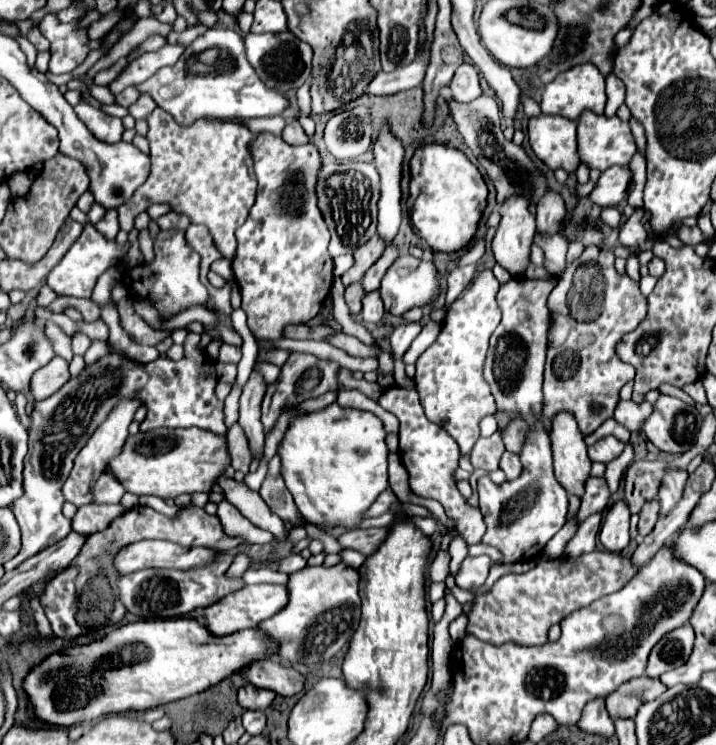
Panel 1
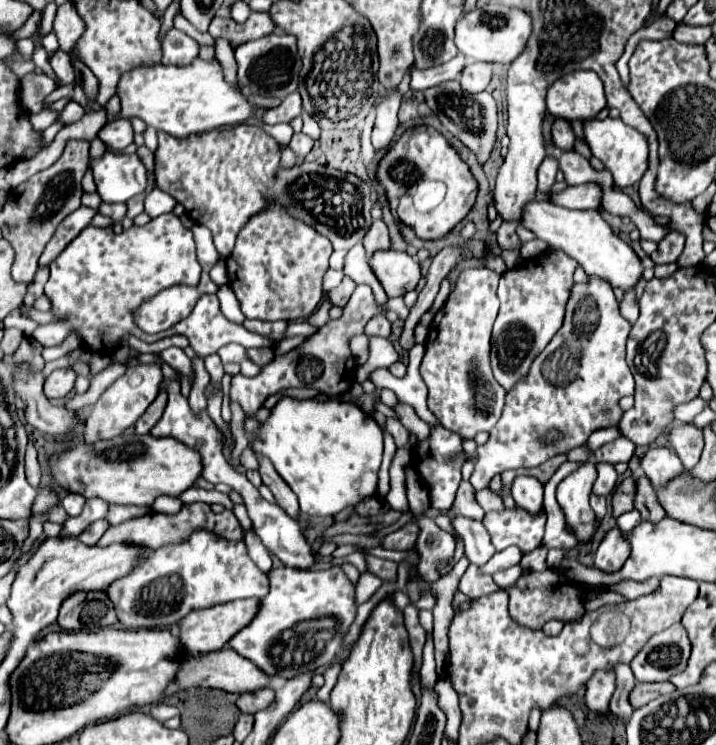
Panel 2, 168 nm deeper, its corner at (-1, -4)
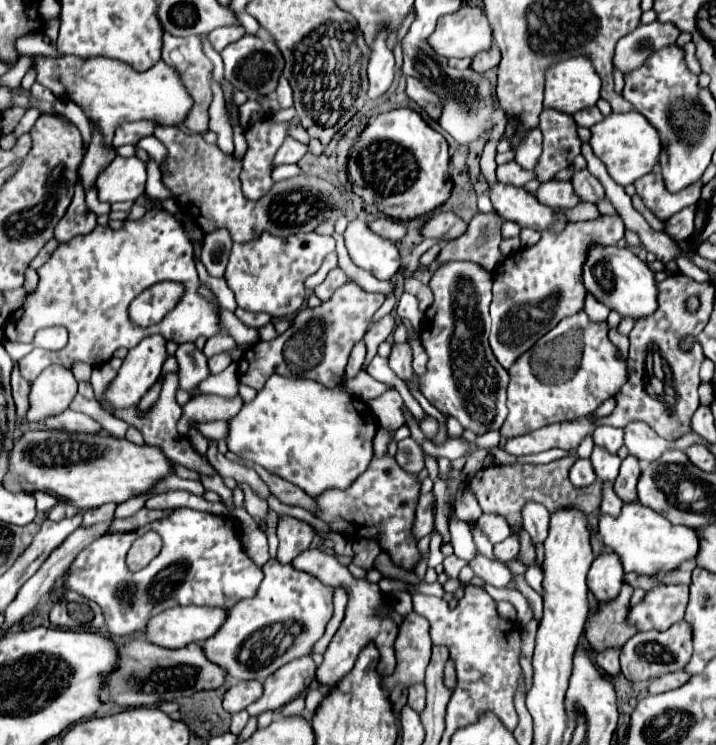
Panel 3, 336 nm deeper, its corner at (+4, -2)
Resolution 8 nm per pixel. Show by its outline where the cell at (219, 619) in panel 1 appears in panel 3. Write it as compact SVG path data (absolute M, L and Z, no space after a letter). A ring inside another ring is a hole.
M177 606L161 612L147 624L147 638L163 648L181 648L185 644L203 644L221 624L225 624L223 608Z

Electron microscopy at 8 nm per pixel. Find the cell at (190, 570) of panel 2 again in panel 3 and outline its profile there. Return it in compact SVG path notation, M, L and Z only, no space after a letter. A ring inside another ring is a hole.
M179 508L169 518L151 522L139 530L133 530L133 532L113 532L113 534L99 536L83 552L79 552L79 556L73 560L69 570L71 570L71 576L67 578L65 586L69 586L71 590L79 592L81 596L85 596L101 606L105 624L107 624L107 630L111 636L125 636L125 634L141 632L141 630L145 630L145 624L153 616L157 616L173 606L197 604L197 606L219 606L219 608L229 610L239 600L255 596L257 588L261 584L261 568L255 566L255 562L245 554L241 540L237 536L235 522L231 518L221 518L221 516L197 512L191 508ZM149 530L155 530L161 536L163 548L155 556L155 560L151 560L151 564L147 568L143 568L141 572L131 572L125 566L127 550L139 536L143 536Z

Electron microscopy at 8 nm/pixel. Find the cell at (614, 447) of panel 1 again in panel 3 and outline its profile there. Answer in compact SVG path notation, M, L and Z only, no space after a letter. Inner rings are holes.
M599 426L593 432L593 442L595 442L595 446L601 446L601 448L617 454L617 450L623 446L623 430L613 428L613 426Z

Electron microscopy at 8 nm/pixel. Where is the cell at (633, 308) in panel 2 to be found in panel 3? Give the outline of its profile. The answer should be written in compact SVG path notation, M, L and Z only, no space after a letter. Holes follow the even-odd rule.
M617 326L615 328L611 328L609 330L609 340L623 352L623 356L627 356L627 348L629 348L629 340L627 340L627 336L623 336L619 330L617 330Z

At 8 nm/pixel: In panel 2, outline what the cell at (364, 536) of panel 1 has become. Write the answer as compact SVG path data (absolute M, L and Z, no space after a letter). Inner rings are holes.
M416 524L402 526L400 530L396 530L396 532L392 532L392 534L388 534L384 538L382 548L388 548L388 550L410 550L410 548L416 546L418 534L420 534L420 528Z

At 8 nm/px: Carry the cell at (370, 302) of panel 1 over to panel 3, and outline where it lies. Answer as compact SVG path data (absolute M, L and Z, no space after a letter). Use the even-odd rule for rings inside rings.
M391 314L383 316L381 320L377 320L377 322L373 322L373 324L369 326L369 330L367 330L365 338L363 338L363 340L365 340L365 344L367 344L367 356L365 356L363 366L361 367L362 371L367 370L367 366L370 364L371 358L377 354L379 344L381 344L381 342L385 342L385 340L391 336L393 328L395 328L395 320L393 320L393 316L391 316Z

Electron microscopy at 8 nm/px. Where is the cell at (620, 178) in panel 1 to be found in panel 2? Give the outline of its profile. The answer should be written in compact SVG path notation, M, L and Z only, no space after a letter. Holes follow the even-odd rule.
M566 186L562 192L552 192L550 200L564 208L598 210L598 186Z

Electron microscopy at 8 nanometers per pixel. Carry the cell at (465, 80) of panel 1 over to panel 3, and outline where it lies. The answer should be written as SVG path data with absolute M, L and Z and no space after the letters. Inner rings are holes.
M493 46L489 52L481 52L481 54L477 54L477 56L473 58L473 62L471 62L471 70L477 72L477 74L485 74L487 70L495 68L495 66L499 64L499 60L501 60L499 48Z

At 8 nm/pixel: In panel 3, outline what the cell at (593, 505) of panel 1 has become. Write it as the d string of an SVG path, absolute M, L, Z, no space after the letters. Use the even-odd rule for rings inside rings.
M595 446L593 454L591 454L591 464L593 464L593 470L601 482L613 484L613 480L617 478L617 472L619 472L621 458L609 454L605 448Z

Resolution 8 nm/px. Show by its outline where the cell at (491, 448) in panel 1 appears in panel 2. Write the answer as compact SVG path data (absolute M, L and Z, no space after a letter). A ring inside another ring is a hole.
M590 278L590 284L572 288L562 328L532 362L528 374L506 394L502 418L490 432L488 442L478 446L480 458L470 478L474 490L488 488L492 476L504 470L540 466L556 454L566 454L582 446L592 432L614 426L622 418L618 400L634 394L634 376L626 364L628 332L630 322L622 318L608 282ZM562 346L572 354L554 354ZM554 426L566 434L566 442L542 446L540 436Z

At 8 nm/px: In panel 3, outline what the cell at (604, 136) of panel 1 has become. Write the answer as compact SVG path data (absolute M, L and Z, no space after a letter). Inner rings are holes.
M625 112L625 114L609 114L595 126L591 126L591 148L595 156L607 166L611 178L621 184L633 184L637 178L649 174L653 166L659 162L661 140L657 130L647 122L647 118L639 112Z

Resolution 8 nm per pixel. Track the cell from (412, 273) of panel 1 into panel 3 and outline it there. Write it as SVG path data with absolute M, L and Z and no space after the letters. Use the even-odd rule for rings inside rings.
M363 218L349 222L345 246L355 266L369 270L377 280L391 280L401 270L401 254L397 246L381 236L375 236Z

